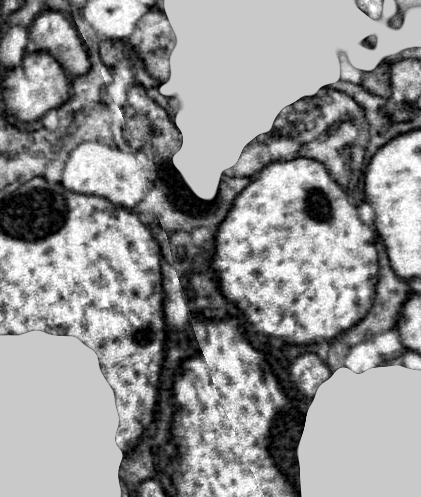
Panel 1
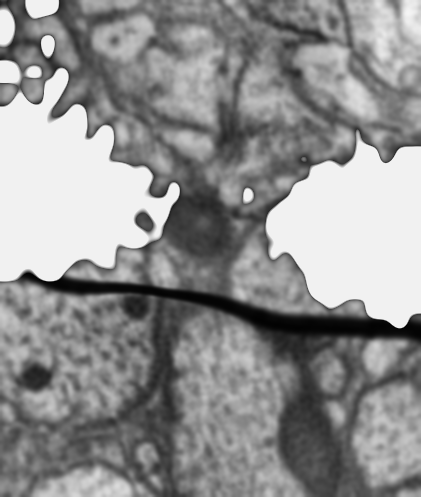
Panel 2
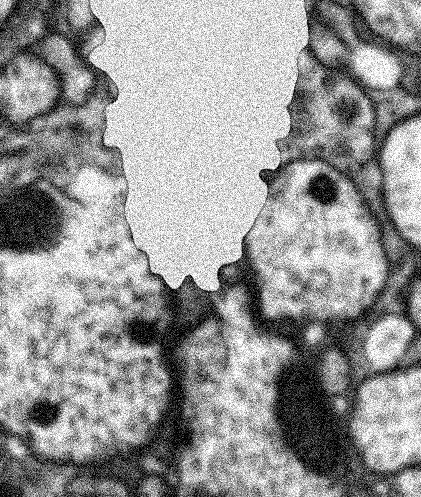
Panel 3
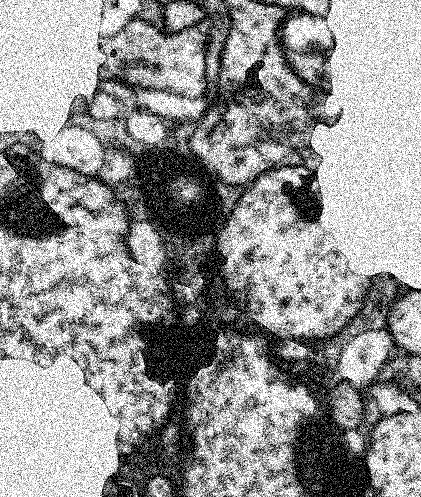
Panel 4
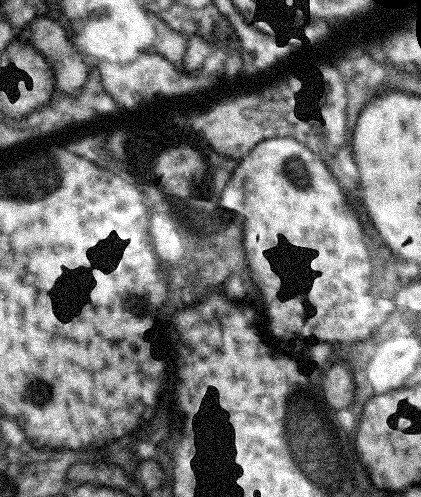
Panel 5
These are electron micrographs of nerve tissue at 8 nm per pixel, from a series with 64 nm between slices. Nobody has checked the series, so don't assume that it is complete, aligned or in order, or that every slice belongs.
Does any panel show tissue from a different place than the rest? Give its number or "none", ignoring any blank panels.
none

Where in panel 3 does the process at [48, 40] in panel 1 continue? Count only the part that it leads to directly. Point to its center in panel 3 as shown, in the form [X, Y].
[78, 81]

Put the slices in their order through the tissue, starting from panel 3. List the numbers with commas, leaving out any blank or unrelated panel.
3, 5, 4, 2, 1

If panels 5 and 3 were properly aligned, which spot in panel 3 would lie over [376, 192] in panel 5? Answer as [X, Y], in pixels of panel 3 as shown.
[398, 199]

